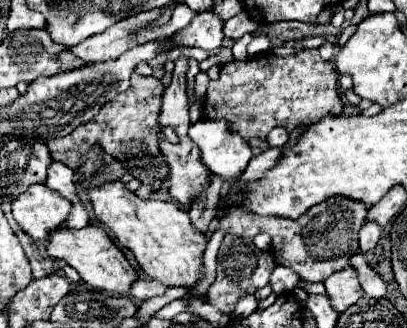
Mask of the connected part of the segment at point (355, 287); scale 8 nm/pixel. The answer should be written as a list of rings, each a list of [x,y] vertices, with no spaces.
[[[353,266],[333,272],[323,284],[325,284],[327,296],[331,298],[331,304],[335,306],[337,312],[347,310],[351,304],[355,304],[363,296],[363,288],[357,280],[357,272]]]

